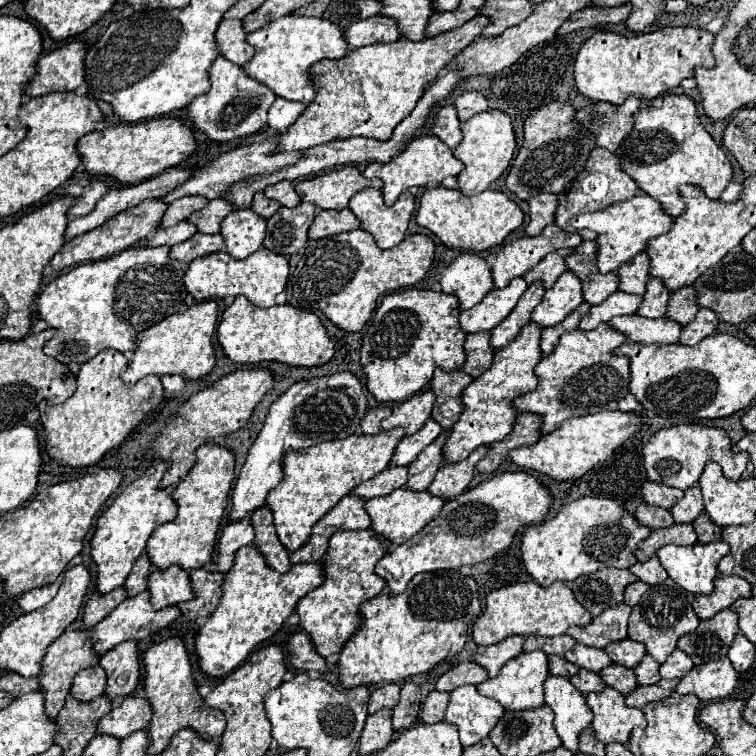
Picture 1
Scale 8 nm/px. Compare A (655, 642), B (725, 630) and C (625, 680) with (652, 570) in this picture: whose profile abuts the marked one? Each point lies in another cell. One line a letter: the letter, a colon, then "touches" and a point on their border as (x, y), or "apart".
A: touches (660, 582)
B: apart
C: apart

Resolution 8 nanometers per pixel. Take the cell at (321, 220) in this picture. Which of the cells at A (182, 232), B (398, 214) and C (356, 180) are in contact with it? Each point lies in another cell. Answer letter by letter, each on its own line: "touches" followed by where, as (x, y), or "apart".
A: apart
B: touches (355, 216)
C: touches (332, 209)

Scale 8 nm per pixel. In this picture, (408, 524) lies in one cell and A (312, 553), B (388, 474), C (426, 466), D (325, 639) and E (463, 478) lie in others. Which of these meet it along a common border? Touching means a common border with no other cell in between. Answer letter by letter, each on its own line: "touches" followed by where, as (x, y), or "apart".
A: touches (368, 513)
B: touches (386, 494)
C: touches (415, 490)
D: touches (382, 536)
E: touches (436, 495)

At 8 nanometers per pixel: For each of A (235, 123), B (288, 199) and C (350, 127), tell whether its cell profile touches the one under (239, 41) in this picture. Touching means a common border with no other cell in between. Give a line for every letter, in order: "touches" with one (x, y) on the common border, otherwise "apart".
A: touches (231, 61)
B: apart
C: apart

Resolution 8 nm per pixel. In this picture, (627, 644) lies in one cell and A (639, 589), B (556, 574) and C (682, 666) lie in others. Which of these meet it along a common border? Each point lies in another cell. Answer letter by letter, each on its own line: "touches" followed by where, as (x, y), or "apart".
A: apart
B: apart
C: apart

